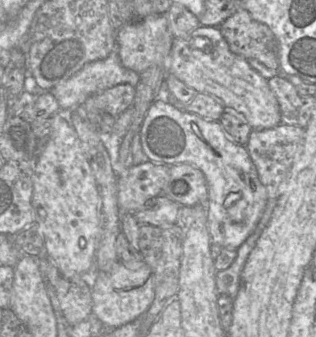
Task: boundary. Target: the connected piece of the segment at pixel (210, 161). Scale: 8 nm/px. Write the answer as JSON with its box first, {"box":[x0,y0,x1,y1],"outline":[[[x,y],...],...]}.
{"box":[140,100,268,250],"outline":[[[161,100],[154,101],[148,109],[140,128],[140,140],[150,162],[169,166],[185,163],[204,174],[208,185],[206,212],[211,242],[237,250],[254,231],[268,200],[246,146],[233,142],[219,121],[178,110]]]}

